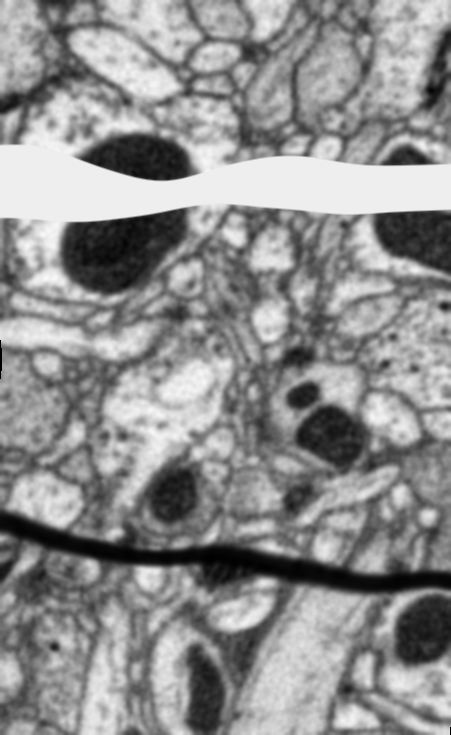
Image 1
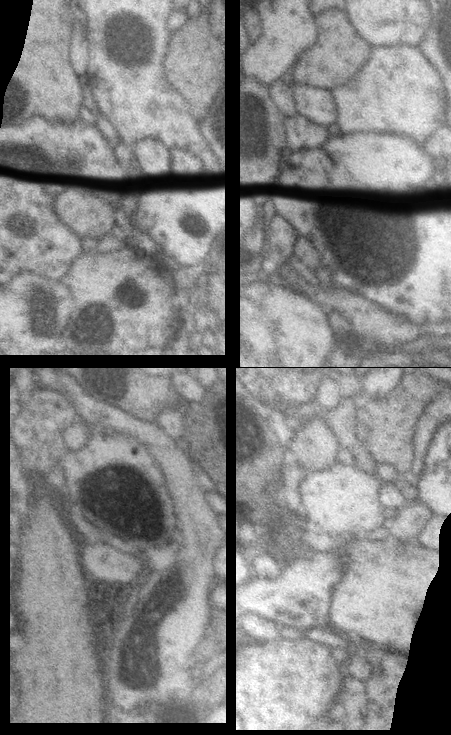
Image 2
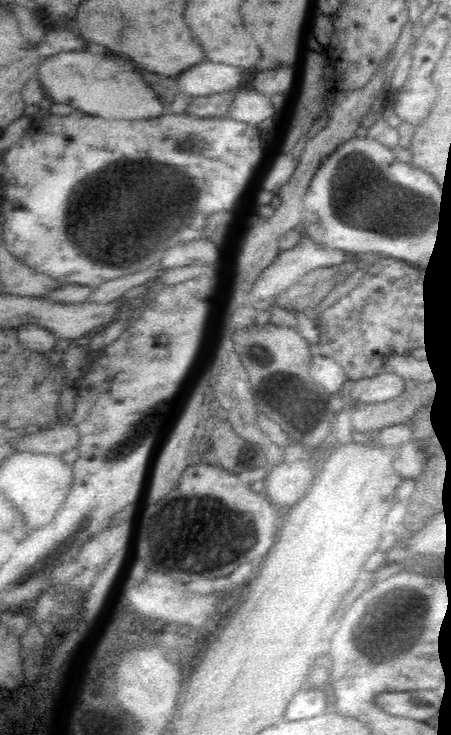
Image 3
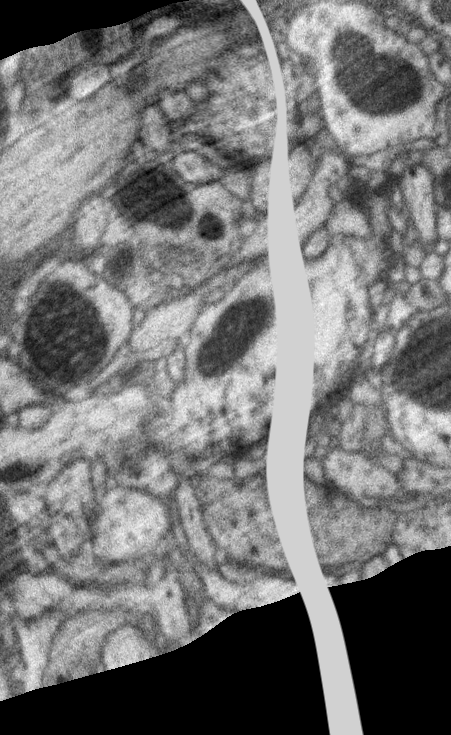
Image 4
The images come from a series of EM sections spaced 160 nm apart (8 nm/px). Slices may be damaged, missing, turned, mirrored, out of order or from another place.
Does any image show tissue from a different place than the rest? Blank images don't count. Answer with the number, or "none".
none

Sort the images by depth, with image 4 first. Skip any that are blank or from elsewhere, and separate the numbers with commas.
4, 3, 1, 2

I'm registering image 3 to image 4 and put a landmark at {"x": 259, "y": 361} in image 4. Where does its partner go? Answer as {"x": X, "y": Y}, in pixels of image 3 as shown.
{"x": 173, "y": 349}

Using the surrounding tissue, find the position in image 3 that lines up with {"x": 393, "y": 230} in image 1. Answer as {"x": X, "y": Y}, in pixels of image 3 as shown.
{"x": 350, "y": 198}

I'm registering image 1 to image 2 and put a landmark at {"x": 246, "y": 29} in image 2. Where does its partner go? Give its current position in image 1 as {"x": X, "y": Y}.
{"x": 311, "y": 0}

